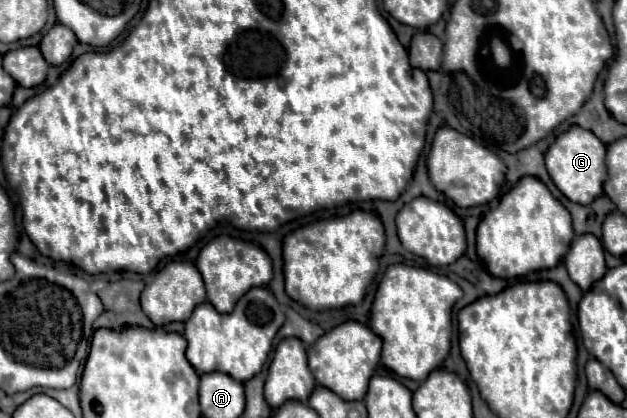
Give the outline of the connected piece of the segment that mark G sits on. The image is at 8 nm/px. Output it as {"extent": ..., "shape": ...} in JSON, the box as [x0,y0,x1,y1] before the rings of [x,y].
{"extent":[545,126,607,204],"shape":[[[579,126],[569,128],[567,132],[559,134],[557,140],[549,146],[545,154],[545,166],[555,182],[555,186],[577,204],[591,204],[597,196],[603,192],[603,182],[607,178],[605,168],[605,144],[589,130],[583,130]]]}

